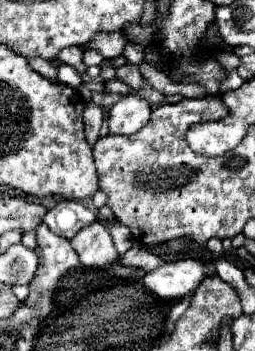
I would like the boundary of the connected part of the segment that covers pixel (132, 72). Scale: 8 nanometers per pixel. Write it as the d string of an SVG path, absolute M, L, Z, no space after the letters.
M125 64L125 66L117 68L117 78L123 80L125 84L129 84L135 92L145 86L145 80L143 80L143 76L139 74L139 68L137 68L137 66L127 66L127 64Z

